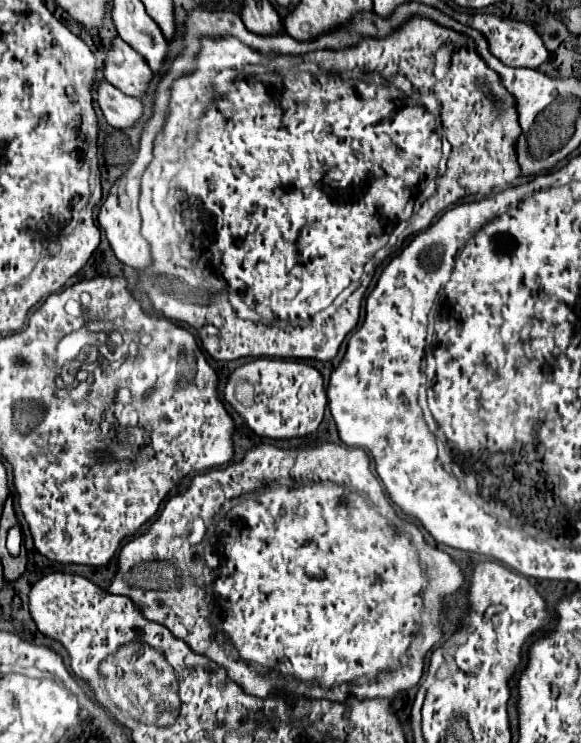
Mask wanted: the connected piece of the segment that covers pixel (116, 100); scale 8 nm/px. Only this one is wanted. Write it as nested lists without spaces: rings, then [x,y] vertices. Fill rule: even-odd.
[[[109,82],[99,84],[97,102],[109,122],[109,126],[125,130],[139,122],[143,116],[143,104],[137,98],[125,96],[121,90],[111,86]]]

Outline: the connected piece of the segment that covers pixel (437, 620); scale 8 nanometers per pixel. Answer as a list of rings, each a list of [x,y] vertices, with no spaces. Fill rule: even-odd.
[[[323,442],[323,444],[317,444],[317,446],[291,448],[291,450],[281,450],[281,448],[275,448],[271,444],[261,444],[261,446],[251,448],[241,462],[229,464],[227,468],[223,466],[223,468],[213,468],[213,470],[207,470],[203,474],[197,474],[191,480],[191,484],[189,484],[189,488],[185,492],[169,498],[169,502],[165,504],[159,518],[149,526],[149,530],[145,530],[145,534],[141,534],[139,538],[137,536],[131,538],[121,548],[119,570],[117,570],[117,574],[115,574],[115,578],[113,578],[111,586],[109,586],[109,592],[125,594],[131,600],[135,600],[135,604],[139,604],[143,608],[145,618],[167,626],[177,638],[185,640],[197,654],[205,654],[211,660],[217,660],[217,664],[225,664],[225,670],[229,668],[227,672],[233,672],[233,668],[241,668],[241,660],[245,660],[249,664],[249,684],[253,684],[253,688],[257,688],[257,692],[285,690],[285,694],[287,694],[287,698],[291,702],[297,696],[327,698],[327,700],[333,700],[333,702],[343,702],[349,694],[353,694],[357,698],[387,698],[393,700],[399,695],[399,692],[407,692],[417,685],[424,673],[424,659],[427,653],[439,642],[439,638],[442,638],[444,634],[443,624],[447,620],[448,609],[441,606],[443,599],[457,593],[457,590],[461,588],[461,584],[463,584],[461,568],[445,552],[425,544],[425,539],[416,523],[410,523],[397,514],[394,505],[385,496],[381,482],[371,474],[367,454],[360,448],[350,448],[342,444]],[[337,484],[345,484],[345,486],[357,490],[359,494],[367,496],[369,504],[375,506],[375,508],[369,508],[369,504],[365,504],[365,500],[361,500],[361,496],[357,496],[357,492],[349,492],[349,488],[337,488]],[[195,518],[203,518],[203,522],[207,526],[207,534],[205,534],[205,540],[201,544],[191,546],[187,542],[187,536],[191,532],[191,522]],[[193,552],[195,558],[199,560],[199,565],[196,565],[195,570],[193,570],[193,562],[195,562]]]

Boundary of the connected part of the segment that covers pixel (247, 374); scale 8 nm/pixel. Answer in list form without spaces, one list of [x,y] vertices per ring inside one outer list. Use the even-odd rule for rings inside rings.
[[[255,358],[237,368],[229,376],[229,382],[225,386],[225,398],[257,436],[273,440],[291,440],[309,436],[319,428],[327,406],[323,376],[313,366],[277,358]],[[239,382],[249,382],[253,386],[255,400],[251,406],[243,406],[235,398],[235,386]]]

